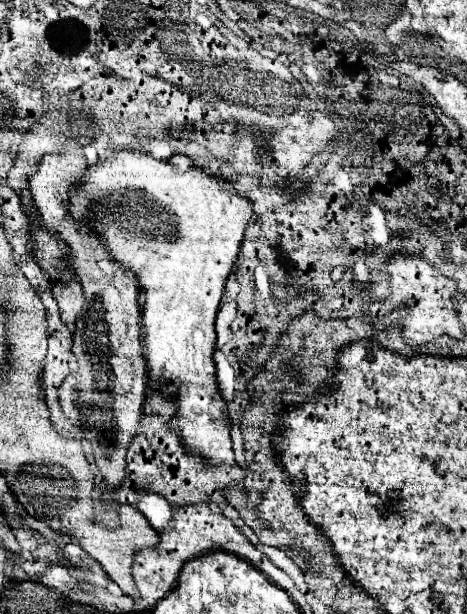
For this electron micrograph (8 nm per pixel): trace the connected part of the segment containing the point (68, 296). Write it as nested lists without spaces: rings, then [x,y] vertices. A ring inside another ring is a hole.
[[[70,278],[66,280],[66,284],[56,284],[52,288],[52,294],[60,306],[60,318],[66,326],[74,324],[76,318],[80,316],[82,312],[82,306],[84,306],[84,292],[78,284],[78,278]],[[74,280],[74,282],[72,282]]]

